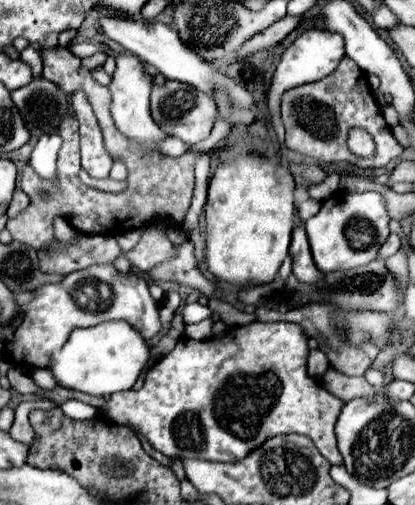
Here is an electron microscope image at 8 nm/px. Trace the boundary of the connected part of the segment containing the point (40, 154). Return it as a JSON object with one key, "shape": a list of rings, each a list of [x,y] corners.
{"shape":[[[59,132],[41,136],[35,150],[31,152],[31,166],[41,178],[55,178],[55,160],[61,148]]]}

